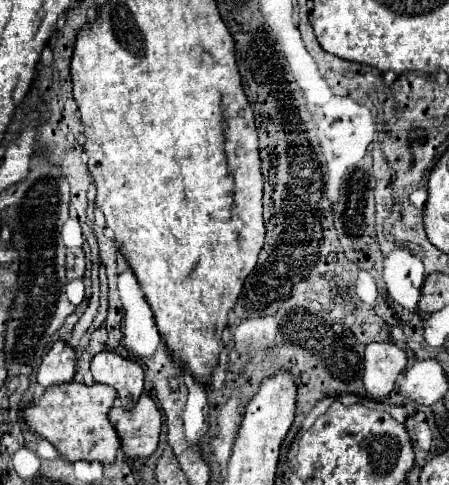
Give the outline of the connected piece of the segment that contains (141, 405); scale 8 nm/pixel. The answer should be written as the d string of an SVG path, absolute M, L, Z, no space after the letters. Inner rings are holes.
M142 392L138 402L130 410L114 406L108 412L108 418L120 436L122 452L126 456L146 458L156 450L162 414L158 412L148 392Z

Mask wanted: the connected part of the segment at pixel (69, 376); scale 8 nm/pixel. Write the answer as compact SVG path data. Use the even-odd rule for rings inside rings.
M54 342L54 346L42 358L36 380L42 388L72 382L74 380L74 366L76 366L74 350L66 342Z

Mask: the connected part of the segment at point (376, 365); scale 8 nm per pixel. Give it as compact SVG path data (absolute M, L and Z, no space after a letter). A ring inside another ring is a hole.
M372 342L364 354L364 388L374 398L386 398L398 374L406 368L406 352L392 342Z

